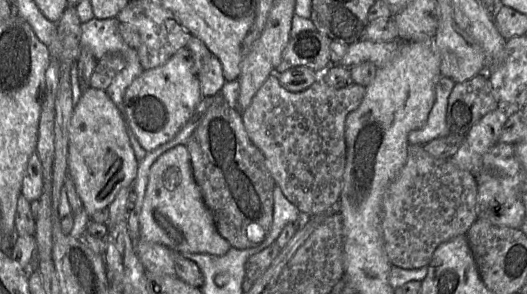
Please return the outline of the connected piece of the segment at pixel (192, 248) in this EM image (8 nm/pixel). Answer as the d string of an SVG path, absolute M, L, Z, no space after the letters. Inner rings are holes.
M186 145L170 149L152 165L139 222L139 238L165 245L172 251L220 256L230 249L229 242L219 234L213 215L204 202L201 188L193 176Z

